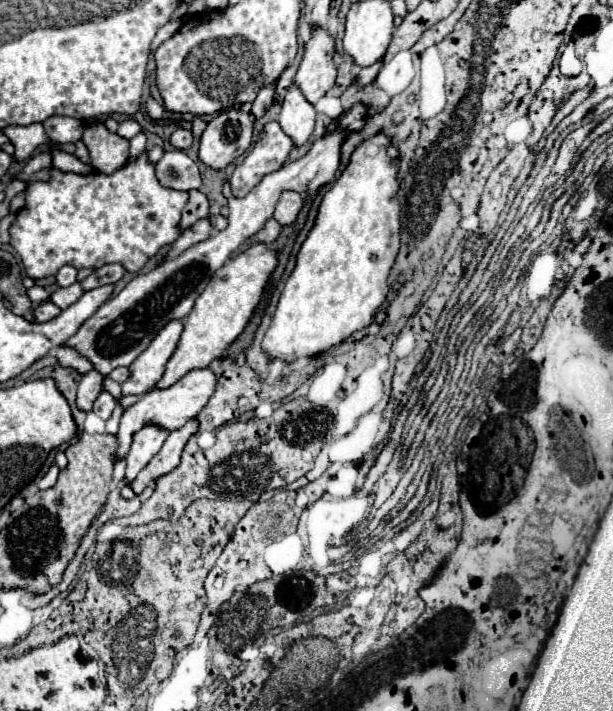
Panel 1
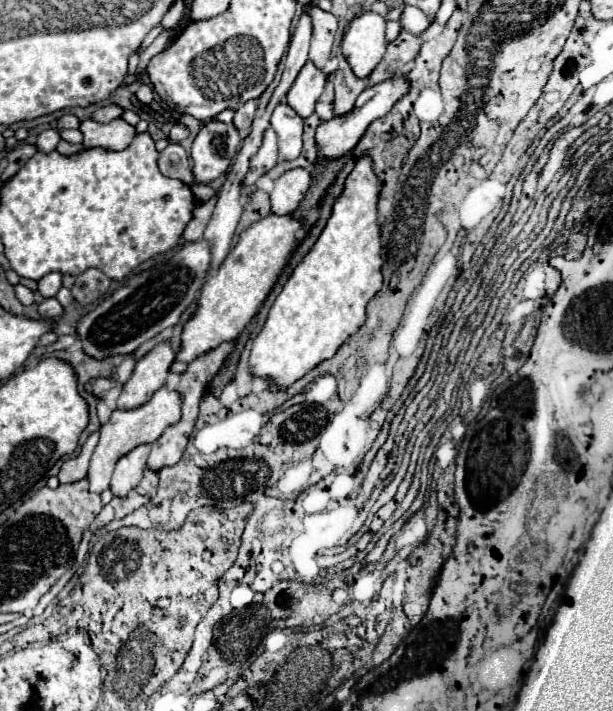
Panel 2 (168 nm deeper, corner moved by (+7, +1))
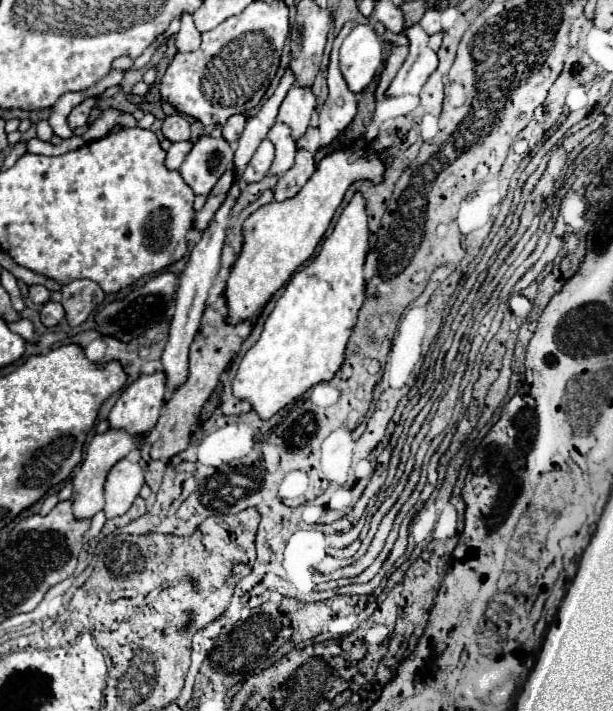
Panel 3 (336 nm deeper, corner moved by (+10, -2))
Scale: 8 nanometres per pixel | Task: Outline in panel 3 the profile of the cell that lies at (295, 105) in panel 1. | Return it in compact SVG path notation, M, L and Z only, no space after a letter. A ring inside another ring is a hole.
M274 123L272 129L268 131L268 139L276 147L276 157L272 161L272 167L268 175L282 175L294 165L294 153L296 153L296 143L290 137L290 129L284 123Z

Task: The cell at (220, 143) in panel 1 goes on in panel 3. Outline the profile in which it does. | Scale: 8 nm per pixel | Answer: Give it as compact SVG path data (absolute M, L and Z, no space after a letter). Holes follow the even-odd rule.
M200 137L180 167L182 179L192 187L194 195L208 195L222 173L232 167L234 151L228 141Z

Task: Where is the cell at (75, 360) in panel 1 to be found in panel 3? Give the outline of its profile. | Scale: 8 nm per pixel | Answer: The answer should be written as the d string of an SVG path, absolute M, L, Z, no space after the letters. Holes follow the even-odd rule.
M20 319L20 321L16 321L16 323L8 323L8 327L10 327L10 331L18 333L18 335L24 337L26 341L36 341L34 327L32 327L32 323L30 323L28 319Z

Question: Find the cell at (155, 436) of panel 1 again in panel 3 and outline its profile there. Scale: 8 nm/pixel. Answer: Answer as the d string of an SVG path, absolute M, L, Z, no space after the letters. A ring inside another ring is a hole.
M120 459L108 473L104 483L104 513L108 519L124 515L132 501L138 497L140 487L144 485L144 475L138 463L130 459Z

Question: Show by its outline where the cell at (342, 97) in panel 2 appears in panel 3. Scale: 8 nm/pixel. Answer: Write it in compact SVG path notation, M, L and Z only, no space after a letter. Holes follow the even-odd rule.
M344 35L335 37L328 65L327 85L328 99L318 115L318 129L320 129L320 149L328 147L354 119L356 115L356 95L352 93L340 75L339 48Z

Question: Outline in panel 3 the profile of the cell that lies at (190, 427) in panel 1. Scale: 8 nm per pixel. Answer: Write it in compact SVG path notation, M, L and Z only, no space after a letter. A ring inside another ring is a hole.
M220 293L218 299L206 307L198 335L194 337L194 343L190 347L190 371L188 371L188 381L166 401L162 415L156 423L158 431L158 441L152 445L152 459L172 459L180 451L184 451L190 443L190 429L192 423L198 423L198 415L202 411L202 405L208 401L212 391L216 389L220 375L226 371L228 363L236 357L236 351L240 351L242 343L248 339L252 333L252 327L258 321L258 315L240 321L236 325L226 323L228 317L228 307L224 305L224 295Z

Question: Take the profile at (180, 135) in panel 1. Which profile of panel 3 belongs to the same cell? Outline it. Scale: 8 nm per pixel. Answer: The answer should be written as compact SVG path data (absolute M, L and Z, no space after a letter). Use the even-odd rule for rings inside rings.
M182 115L166 117L164 125L162 125L162 133L172 143L174 141L186 141L186 139L190 139L190 123Z

